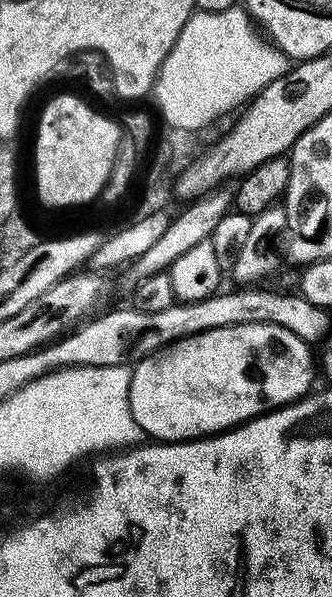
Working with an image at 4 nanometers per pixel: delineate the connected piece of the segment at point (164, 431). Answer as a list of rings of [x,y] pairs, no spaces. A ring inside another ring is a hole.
[[[245,322],[233,328],[225,330],[205,330],[199,334],[187,334],[184,338],[179,338],[176,342],[171,342],[169,346],[155,350],[152,354],[147,354],[145,358],[139,358],[133,363],[130,371],[130,411],[140,424],[143,435],[152,437],[158,442],[184,442],[196,438],[205,438],[229,431],[231,428],[242,425],[243,422],[250,421],[251,418],[258,418],[262,414],[268,414],[271,410],[288,406],[300,398],[307,397],[311,393],[310,381],[316,374],[316,358],[310,355],[311,347],[300,336],[288,332],[271,322]]]

